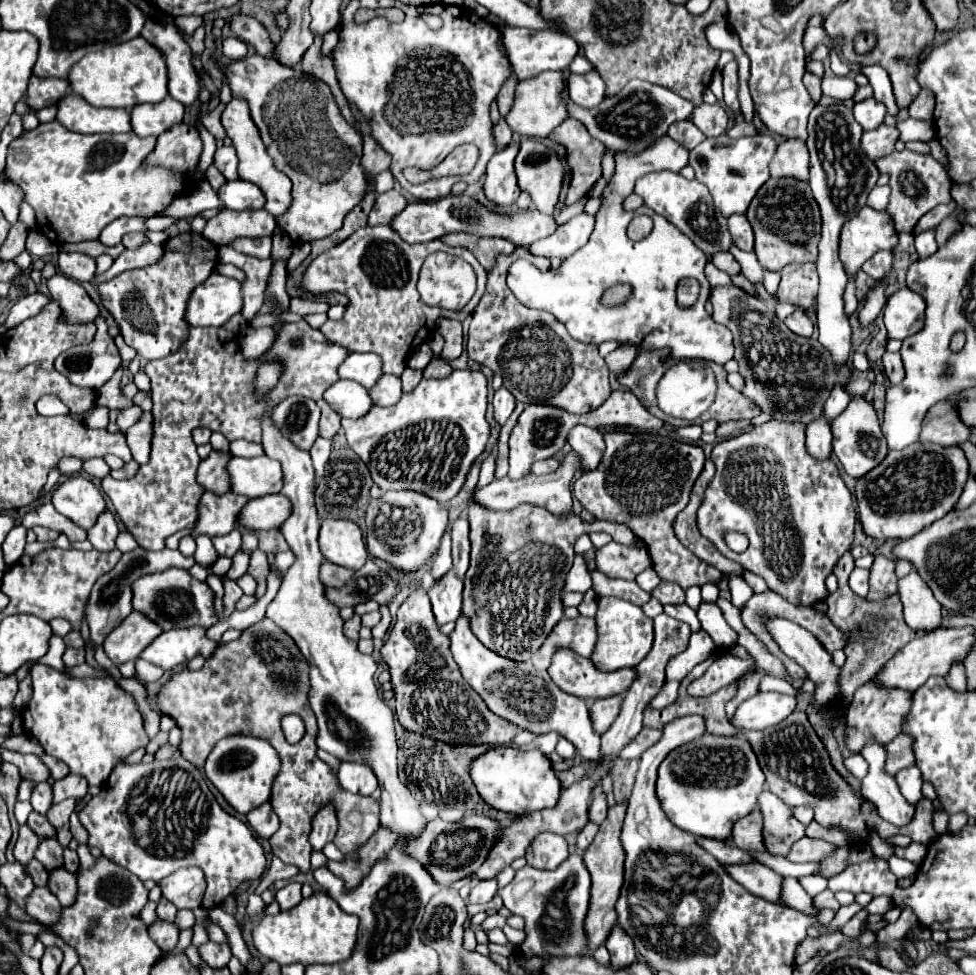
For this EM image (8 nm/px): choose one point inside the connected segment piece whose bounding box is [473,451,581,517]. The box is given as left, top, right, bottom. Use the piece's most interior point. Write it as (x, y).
(552, 491)

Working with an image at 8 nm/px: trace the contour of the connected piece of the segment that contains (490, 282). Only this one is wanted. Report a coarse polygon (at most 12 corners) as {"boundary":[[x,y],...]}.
{"boundary":[[497,255],[467,353],[521,403],[587,413],[609,395],[595,345],[517,301]]}

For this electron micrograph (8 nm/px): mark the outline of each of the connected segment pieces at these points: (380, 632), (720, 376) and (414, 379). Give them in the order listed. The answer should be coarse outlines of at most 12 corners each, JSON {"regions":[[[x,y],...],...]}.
{"regions":[[[385,605],[381,607],[381,619],[371,629],[375,639],[383,639],[389,625],[391,613]],[[709,363],[717,377],[717,399],[703,421],[753,419],[759,407],[727,383],[723,365]],[[409,367],[401,375],[403,391],[411,393],[423,373]]]}

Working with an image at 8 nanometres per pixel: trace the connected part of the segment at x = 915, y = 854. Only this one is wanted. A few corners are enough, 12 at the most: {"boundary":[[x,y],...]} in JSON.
{"boundary":[[921,843],[897,847],[895,855],[919,865],[925,859],[927,847]]}

